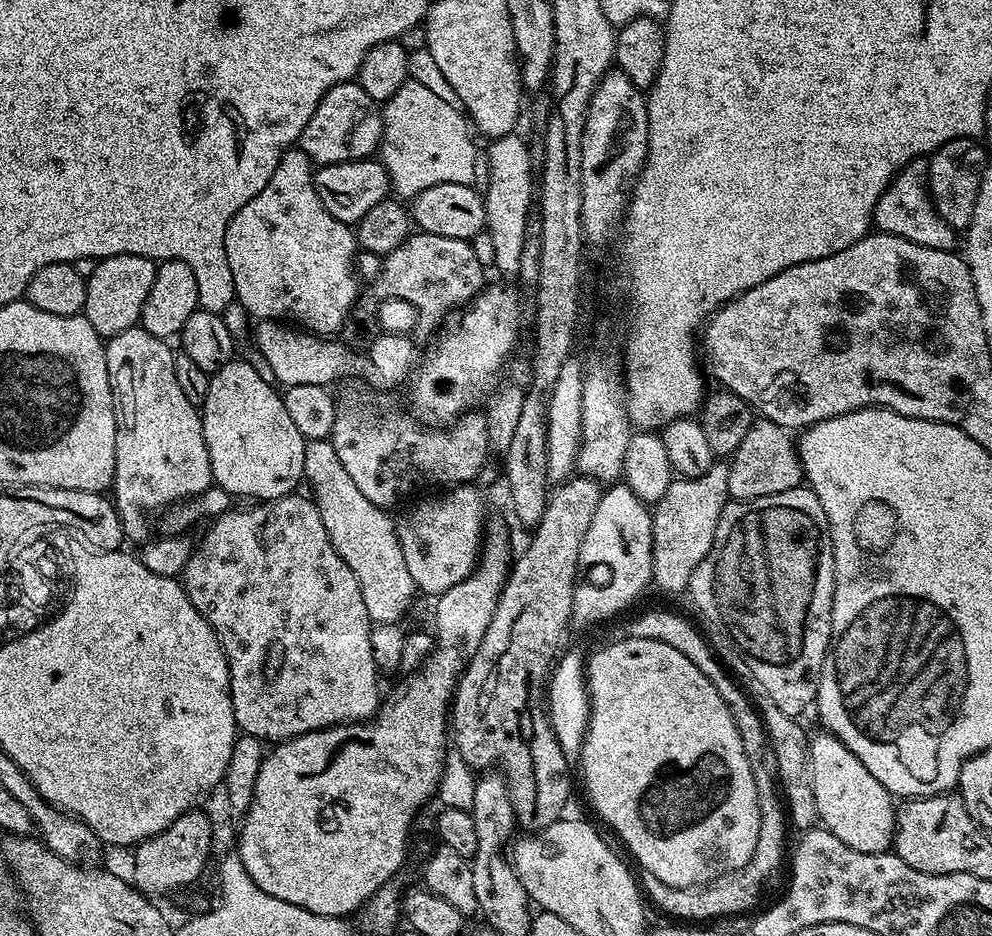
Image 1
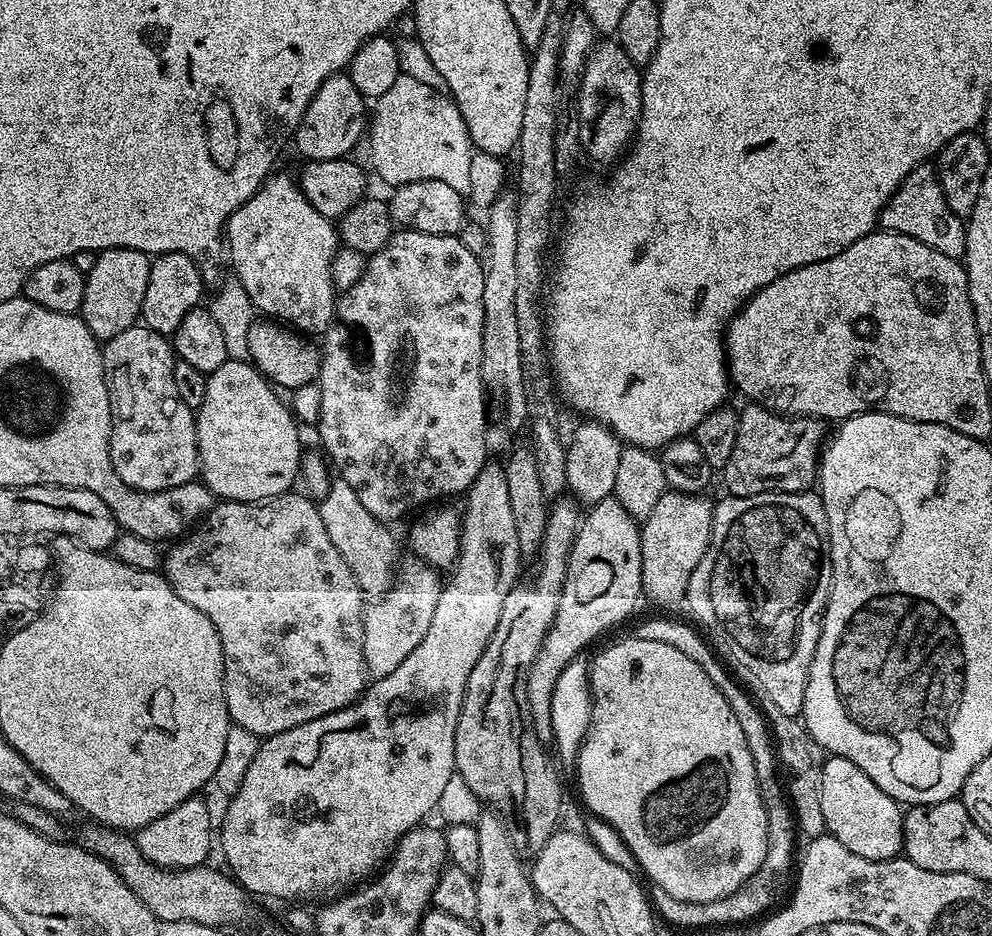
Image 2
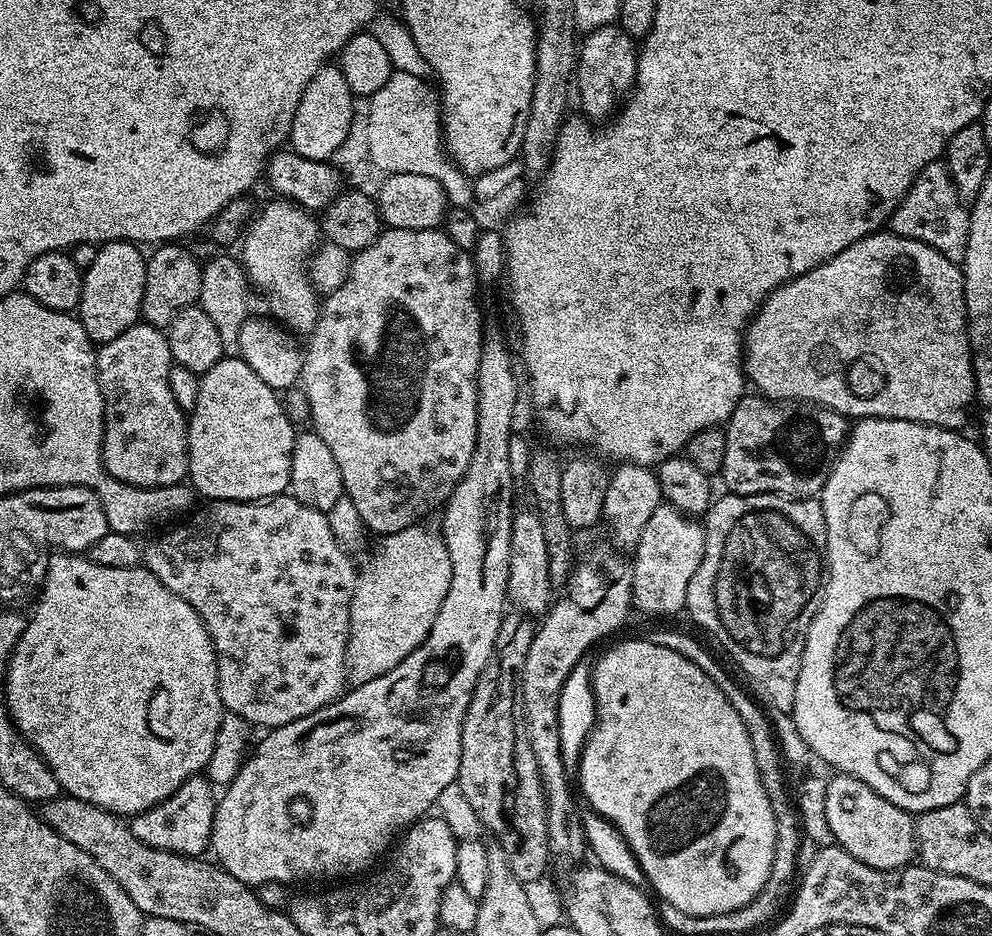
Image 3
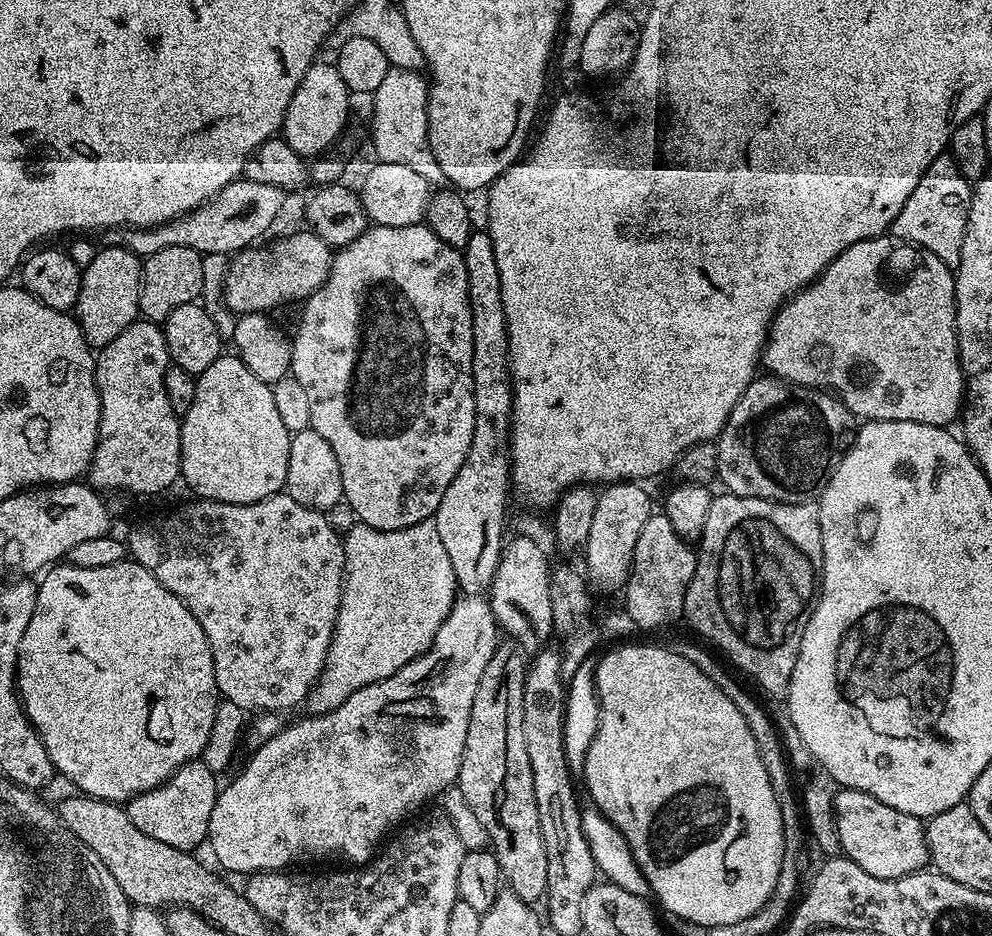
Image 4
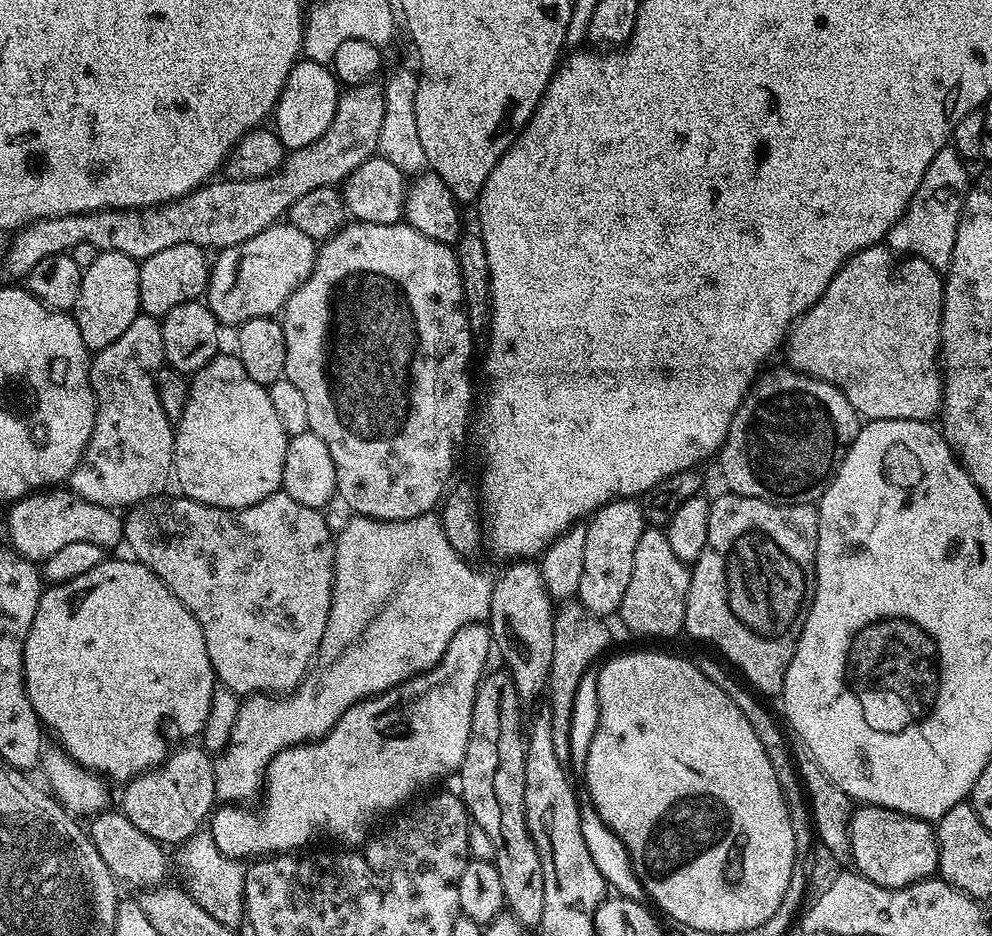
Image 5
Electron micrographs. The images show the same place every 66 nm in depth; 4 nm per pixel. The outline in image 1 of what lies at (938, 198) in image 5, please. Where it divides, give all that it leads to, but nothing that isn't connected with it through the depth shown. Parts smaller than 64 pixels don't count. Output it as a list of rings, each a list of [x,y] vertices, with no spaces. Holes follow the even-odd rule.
[[[924,158],[910,161],[889,182],[886,191],[878,198],[872,223],[881,232],[918,242],[918,246],[930,246],[930,250],[950,252],[957,247],[957,229],[951,228],[932,204],[932,193],[928,191],[928,160]]]

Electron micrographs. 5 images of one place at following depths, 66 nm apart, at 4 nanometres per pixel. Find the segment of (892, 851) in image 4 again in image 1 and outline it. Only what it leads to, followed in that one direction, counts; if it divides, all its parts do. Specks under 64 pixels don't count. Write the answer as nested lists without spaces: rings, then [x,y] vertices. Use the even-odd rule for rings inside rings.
[[[826,730],[821,731],[821,736],[813,735],[808,745],[808,770],[812,773],[812,789],[819,823],[828,829],[834,838],[846,842],[850,850],[858,850],[862,854],[878,854],[887,852],[893,847],[896,838],[896,810],[892,793],[846,750],[846,746],[836,736],[830,735]]]

